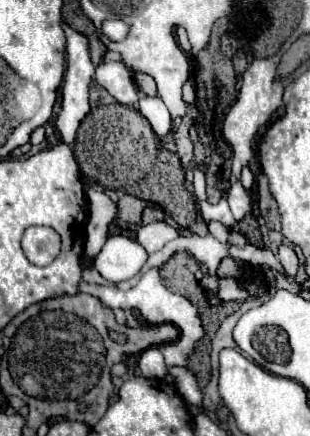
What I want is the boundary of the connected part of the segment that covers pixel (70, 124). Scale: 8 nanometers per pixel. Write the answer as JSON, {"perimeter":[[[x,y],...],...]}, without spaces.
{"perimeter":[[[63,23],[61,27],[63,27],[65,35],[67,35],[67,69],[65,69],[65,77],[63,77],[63,89],[61,89],[61,93],[63,93],[61,111],[57,115],[55,125],[57,125],[59,133],[63,135],[63,141],[73,145],[75,133],[77,133],[81,121],[89,113],[89,81],[95,75],[95,67],[93,67],[93,63],[89,59],[89,43],[87,43],[87,39],[81,33],[73,31],[67,23]]]}

